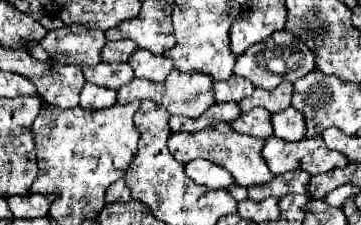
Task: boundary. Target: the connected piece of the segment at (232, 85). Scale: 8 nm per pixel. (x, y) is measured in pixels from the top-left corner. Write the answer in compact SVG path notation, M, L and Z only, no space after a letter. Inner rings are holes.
M231 75L231 79L227 81L215 81L215 99L217 103L223 103L223 101L241 101L245 97L249 97L253 93L253 83L243 79L243 77L237 77L237 75Z

